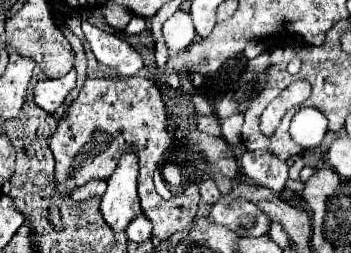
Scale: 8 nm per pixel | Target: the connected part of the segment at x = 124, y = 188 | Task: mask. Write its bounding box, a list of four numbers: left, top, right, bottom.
[99,152,141,234]

